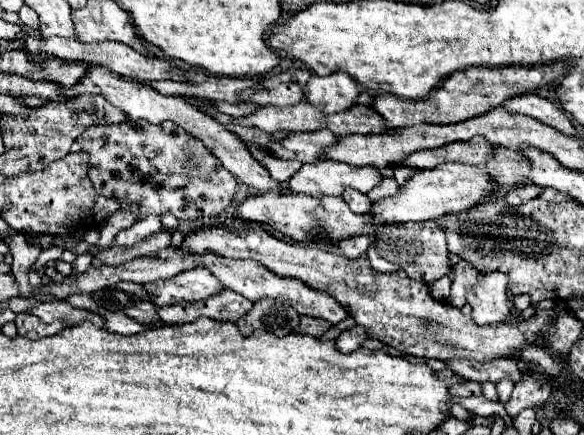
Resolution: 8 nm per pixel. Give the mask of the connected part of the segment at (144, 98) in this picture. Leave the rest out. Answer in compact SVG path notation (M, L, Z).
M89 66L87 76L73 87L65 87L59 85L61 96L81 96L85 92L89 94L99 94L105 100L113 102L121 112L125 112L127 120L135 122L135 120L147 120L149 124L163 124L165 120L175 122L177 126L181 126L185 132L189 132L191 136L195 136L197 140L201 140L209 150L213 150L213 154L217 156L217 160L221 160L221 166L225 170L229 170L235 178L239 178L241 182L245 182L251 188L257 188L259 192L279 192L279 184L269 176L269 172L249 154L249 150L245 148L245 144L239 140L239 136L235 136L233 132L229 132L225 126L221 126L217 120L213 120L209 114L205 114L203 110L199 110L197 106L190 104L180 96L161 96L159 92L153 90L151 86L142 84L133 80L125 80L105 68L99 66Z

